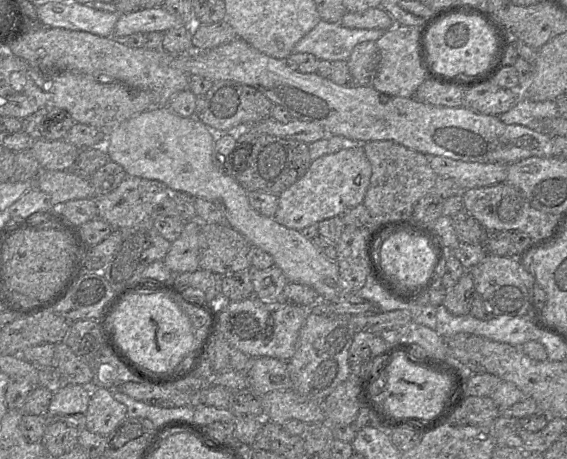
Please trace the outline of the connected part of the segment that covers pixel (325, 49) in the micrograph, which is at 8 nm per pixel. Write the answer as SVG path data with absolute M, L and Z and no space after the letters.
M320 20L294 46L293 52L311 53L318 60L347 61L353 48L365 41L376 41L386 30L347 28L341 23Z

